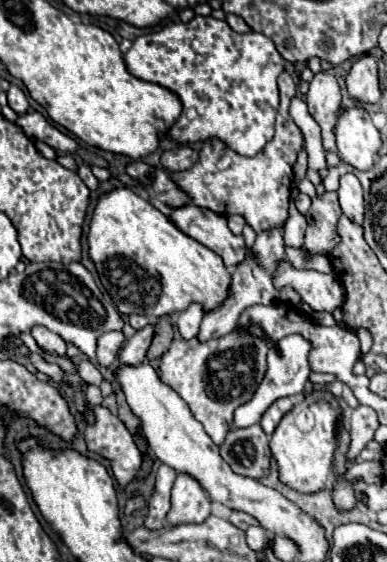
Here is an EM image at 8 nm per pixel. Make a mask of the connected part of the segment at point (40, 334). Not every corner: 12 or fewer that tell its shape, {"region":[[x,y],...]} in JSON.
{"region":[[35,326],[31,336],[37,346],[51,356],[65,354],[65,342],[59,334]]}

